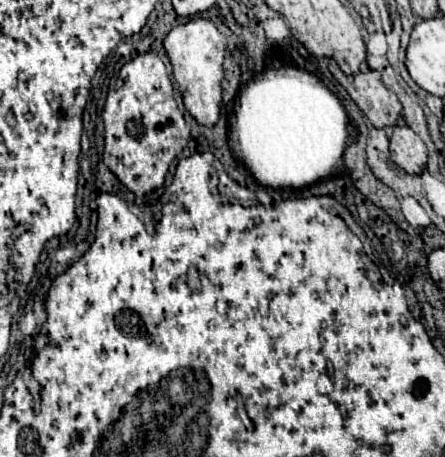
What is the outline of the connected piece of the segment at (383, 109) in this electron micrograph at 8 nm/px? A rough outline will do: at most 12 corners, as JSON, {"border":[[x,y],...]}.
{"border":[[329,72],[375,128],[397,124],[403,106],[379,72]]}

